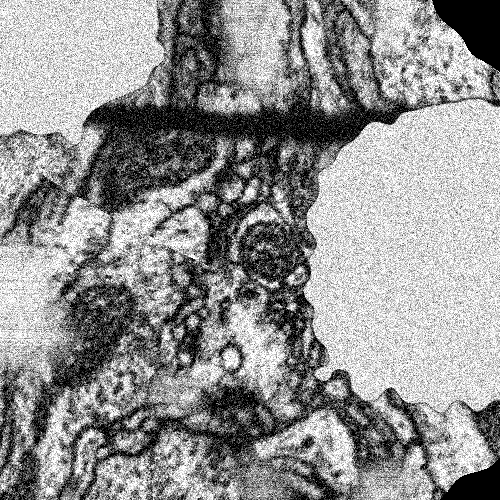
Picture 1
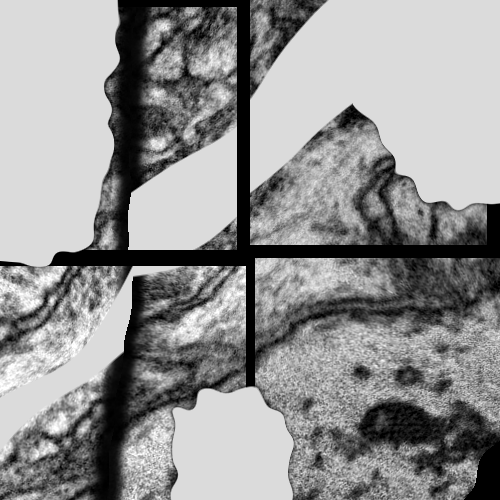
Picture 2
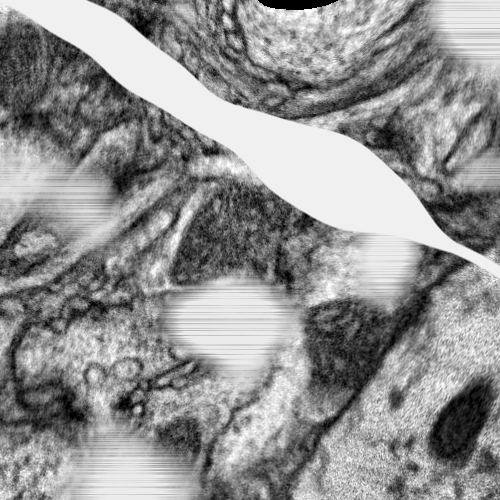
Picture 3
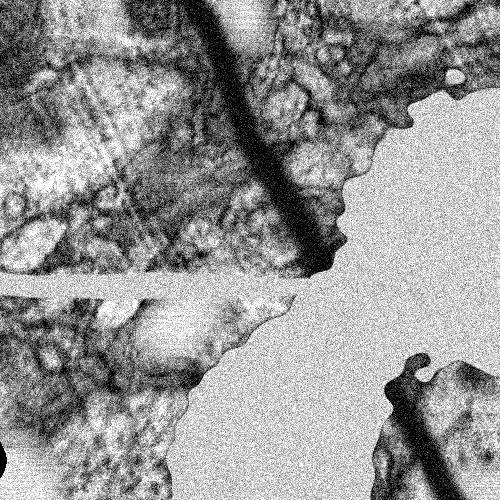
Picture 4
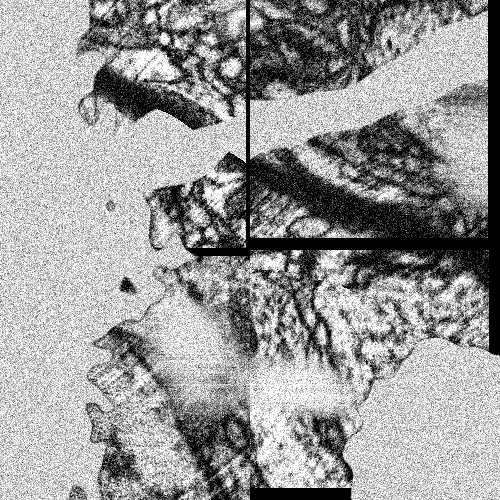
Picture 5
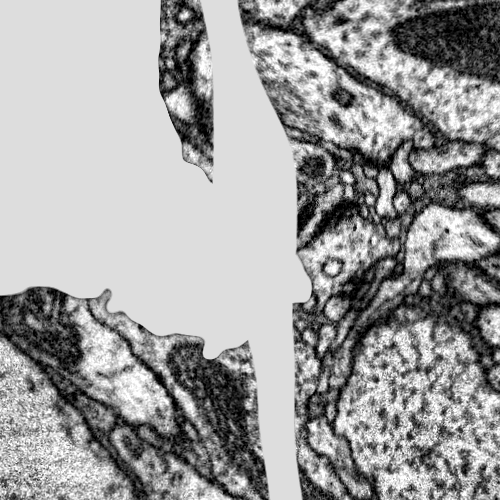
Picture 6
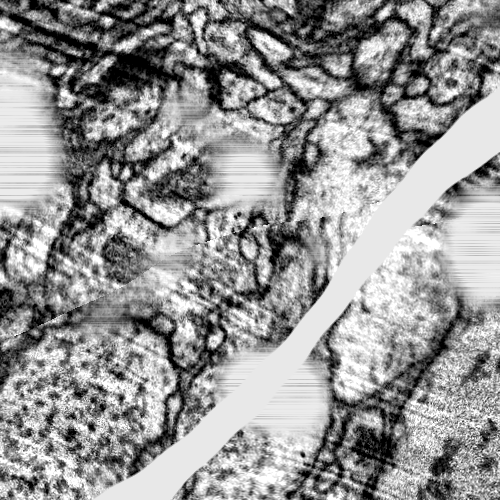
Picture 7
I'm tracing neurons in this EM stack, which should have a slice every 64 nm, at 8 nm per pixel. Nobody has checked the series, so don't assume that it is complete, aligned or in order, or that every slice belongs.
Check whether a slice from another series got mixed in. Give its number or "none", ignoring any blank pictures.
none

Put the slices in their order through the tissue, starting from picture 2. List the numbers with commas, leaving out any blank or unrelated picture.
2, 7, 4, 5, 3, 1, 6

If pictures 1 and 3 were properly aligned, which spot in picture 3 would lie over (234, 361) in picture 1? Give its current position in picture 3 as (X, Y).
(92, 377)

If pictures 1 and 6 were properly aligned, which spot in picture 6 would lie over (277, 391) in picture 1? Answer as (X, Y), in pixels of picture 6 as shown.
(380, 243)

